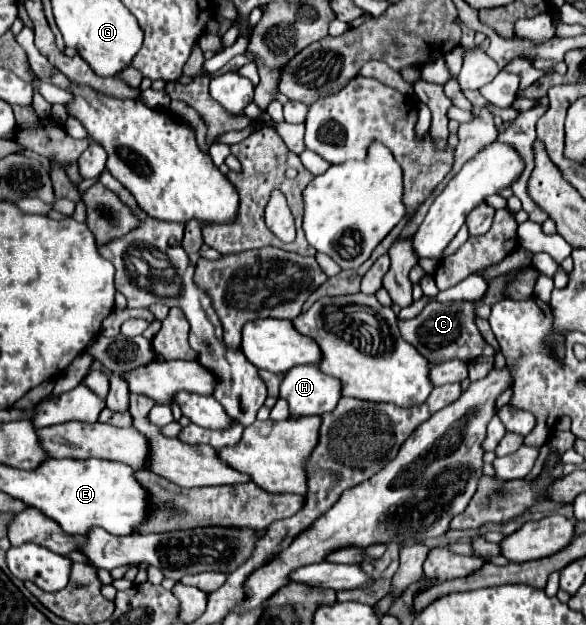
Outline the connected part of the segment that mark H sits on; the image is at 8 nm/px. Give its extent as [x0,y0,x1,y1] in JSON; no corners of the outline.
[280,364,338,416]

